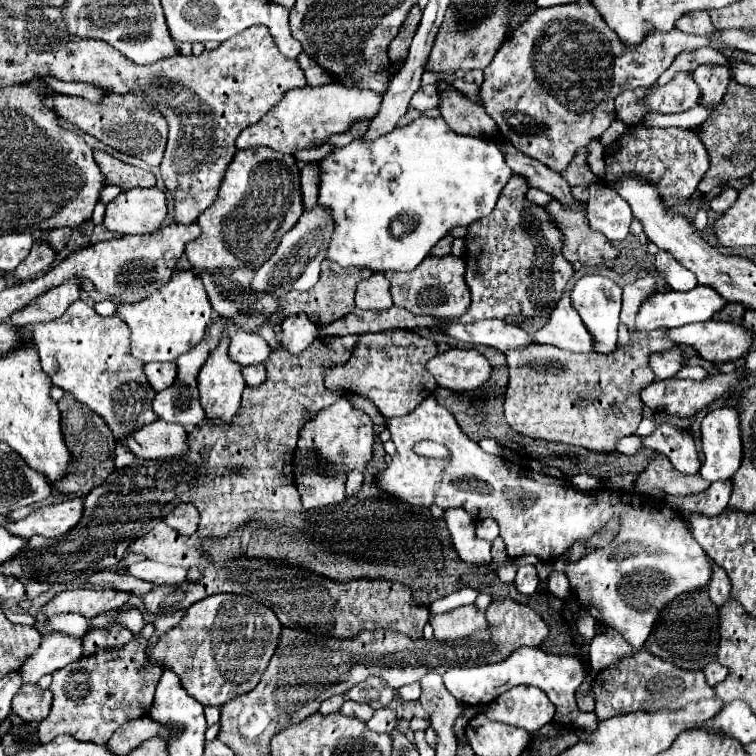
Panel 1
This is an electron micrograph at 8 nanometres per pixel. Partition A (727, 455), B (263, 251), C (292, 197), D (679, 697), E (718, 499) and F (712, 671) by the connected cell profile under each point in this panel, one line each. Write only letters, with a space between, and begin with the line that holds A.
A
B C
D
E
F

